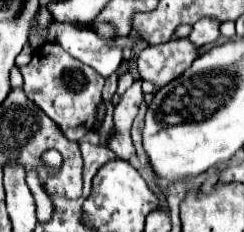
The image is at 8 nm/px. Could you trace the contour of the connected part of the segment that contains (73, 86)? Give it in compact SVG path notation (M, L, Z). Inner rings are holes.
M45 42L41 48L37 48L31 62L19 70L25 78L23 90L27 98L33 100L33 104L37 104L49 118L53 118L67 140L79 142L89 130L93 130L103 90L103 76L97 70L81 64L77 58L61 50L59 44L51 42Z

